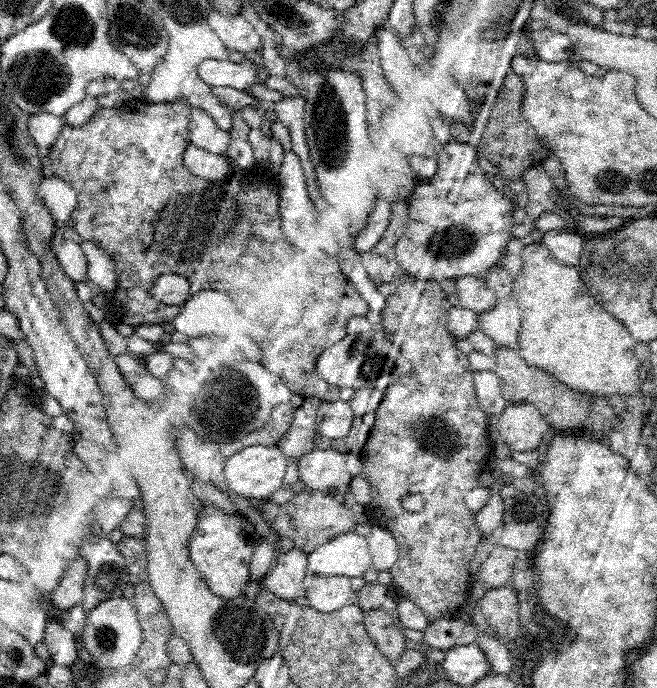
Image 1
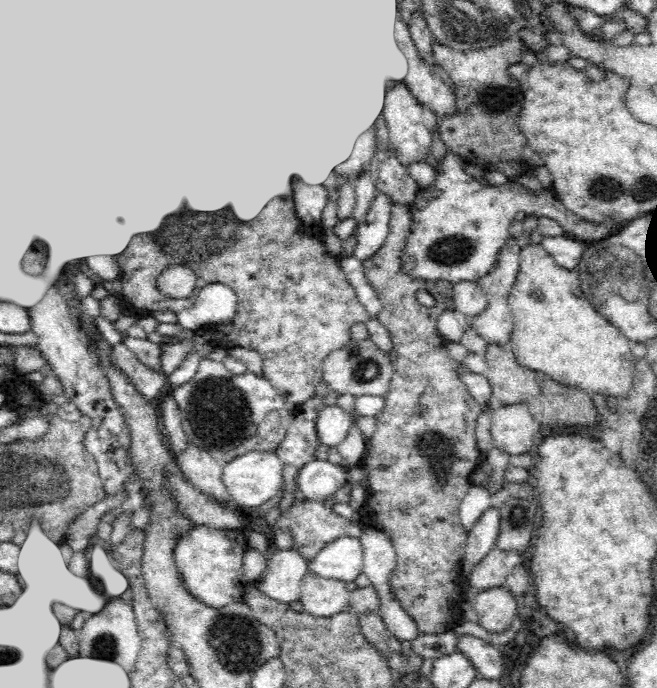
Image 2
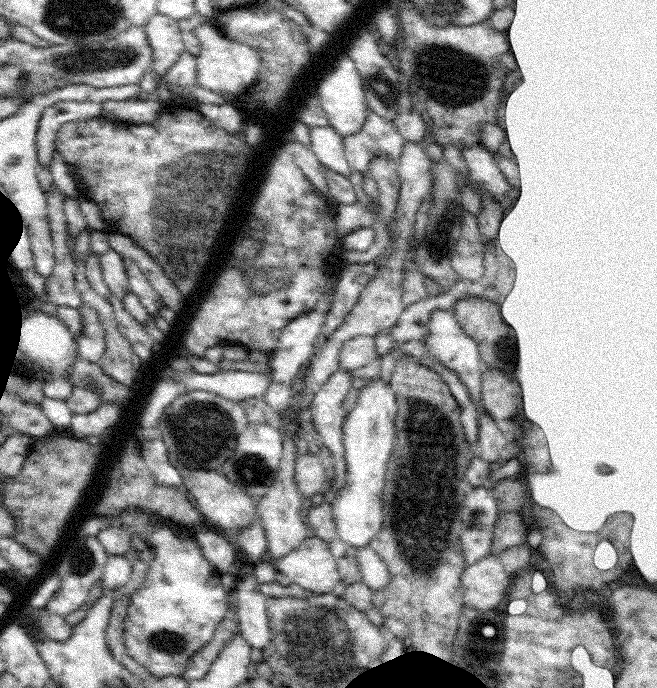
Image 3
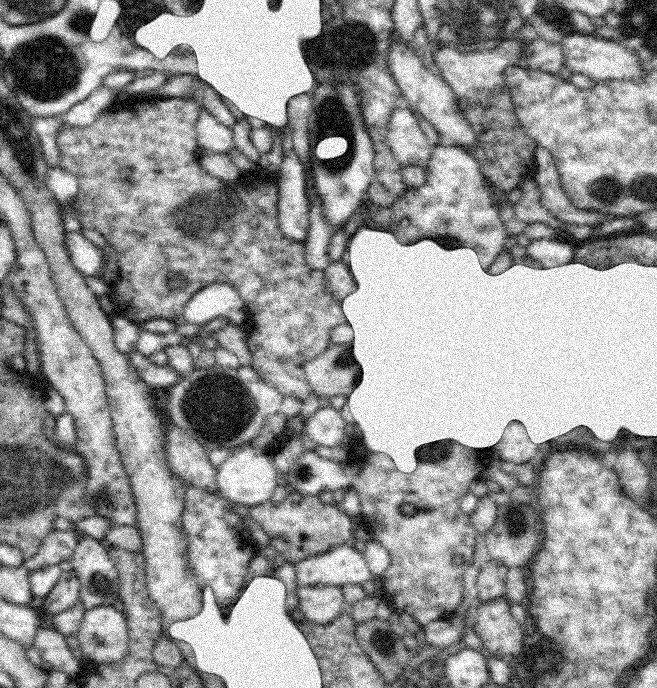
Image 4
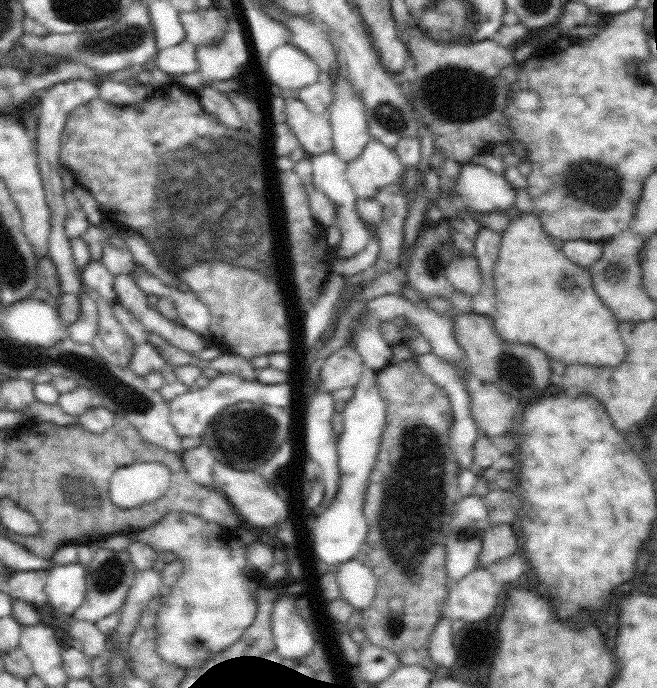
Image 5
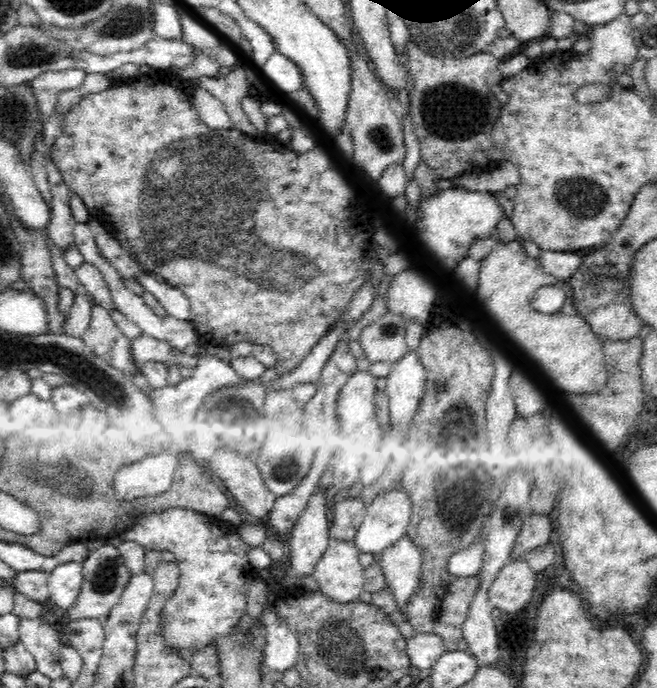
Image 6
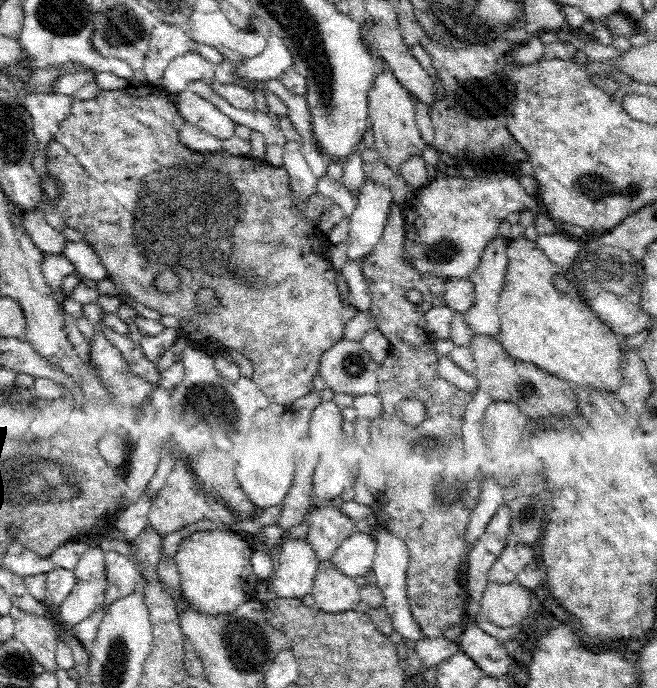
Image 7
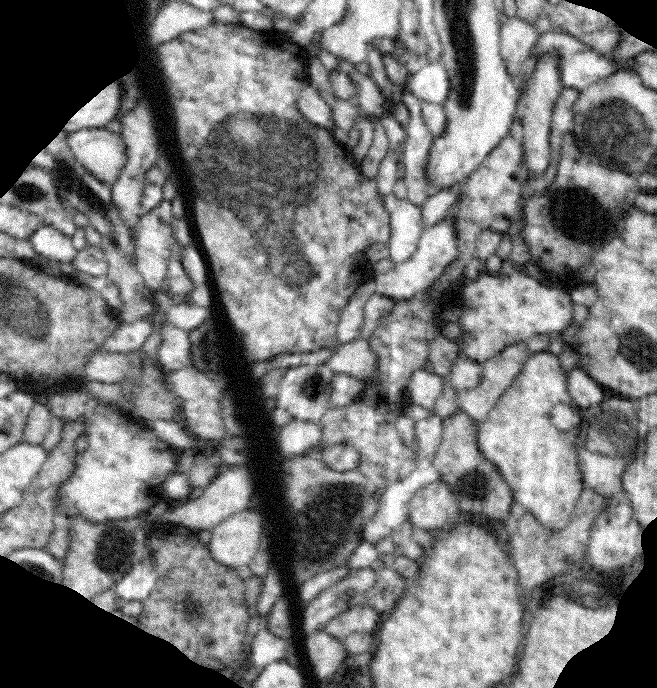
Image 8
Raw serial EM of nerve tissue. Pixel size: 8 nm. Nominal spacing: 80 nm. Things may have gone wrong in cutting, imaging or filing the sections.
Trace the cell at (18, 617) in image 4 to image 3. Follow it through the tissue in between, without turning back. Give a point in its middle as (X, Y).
(23, 660)

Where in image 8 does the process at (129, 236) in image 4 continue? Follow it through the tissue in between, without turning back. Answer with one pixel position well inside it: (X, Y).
(288, 222)

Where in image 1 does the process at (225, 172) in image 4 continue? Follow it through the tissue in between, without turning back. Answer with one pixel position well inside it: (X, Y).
(197, 160)

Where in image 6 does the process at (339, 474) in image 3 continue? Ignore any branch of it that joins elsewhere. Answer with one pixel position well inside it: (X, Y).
(357, 409)

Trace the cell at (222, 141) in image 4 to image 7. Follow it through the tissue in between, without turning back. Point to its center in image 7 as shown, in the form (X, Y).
(197, 111)

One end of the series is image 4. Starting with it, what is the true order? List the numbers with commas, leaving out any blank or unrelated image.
4, 1, 2, 7, 8, 6, 5, 3

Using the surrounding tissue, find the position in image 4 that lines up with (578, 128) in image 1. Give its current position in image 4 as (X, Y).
(572, 136)

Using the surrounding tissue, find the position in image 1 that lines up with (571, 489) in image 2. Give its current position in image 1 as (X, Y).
(577, 481)

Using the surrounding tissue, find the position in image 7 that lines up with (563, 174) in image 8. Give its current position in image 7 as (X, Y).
(441, 69)

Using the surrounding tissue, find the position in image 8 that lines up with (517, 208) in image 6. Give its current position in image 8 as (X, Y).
(582, 325)

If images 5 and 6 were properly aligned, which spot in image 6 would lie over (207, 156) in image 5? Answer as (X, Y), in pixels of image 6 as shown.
(190, 149)

